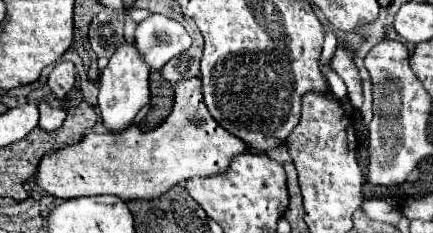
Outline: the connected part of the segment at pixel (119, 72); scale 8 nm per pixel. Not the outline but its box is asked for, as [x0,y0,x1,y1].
[98,40,150,132]

